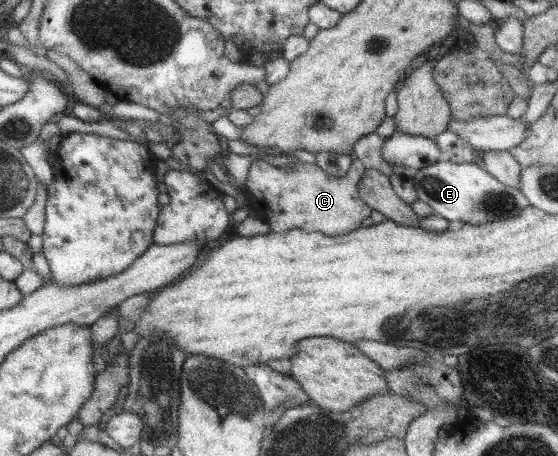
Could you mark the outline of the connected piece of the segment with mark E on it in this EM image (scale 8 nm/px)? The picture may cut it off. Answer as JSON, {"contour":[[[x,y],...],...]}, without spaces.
{"contour":[[[442,158],[414,171],[413,182],[417,199],[424,201],[435,215],[447,219],[452,225],[470,223],[475,226],[508,219],[516,217],[524,207],[530,206],[520,190],[496,181],[474,162],[458,164]]]}

